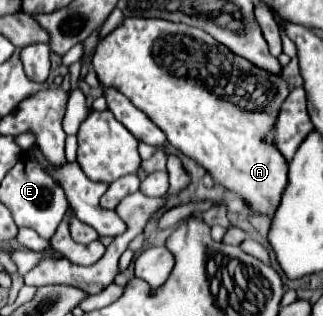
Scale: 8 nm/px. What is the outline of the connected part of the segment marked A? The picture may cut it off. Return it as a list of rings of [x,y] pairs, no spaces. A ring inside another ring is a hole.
[[[127,17],[113,33],[97,43],[93,69],[97,71],[103,87],[113,85],[131,99],[137,109],[147,113],[149,119],[165,131],[169,145],[201,165],[215,183],[239,195],[251,213],[267,217],[275,215],[289,183],[289,167],[275,143],[267,141],[267,135],[275,129],[281,105],[289,95],[289,83],[283,75],[255,67],[251,61],[235,55],[197,27],[141,17]]]

